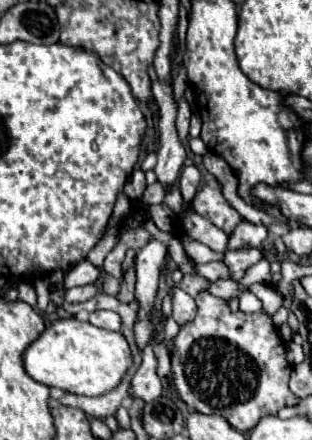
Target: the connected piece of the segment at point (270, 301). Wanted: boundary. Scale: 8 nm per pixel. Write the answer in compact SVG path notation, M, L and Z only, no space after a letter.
M254 283L246 291L250 291L252 295L256 295L260 299L264 313L268 313L268 315L274 315L282 307L282 297L276 293L276 289L272 285Z

